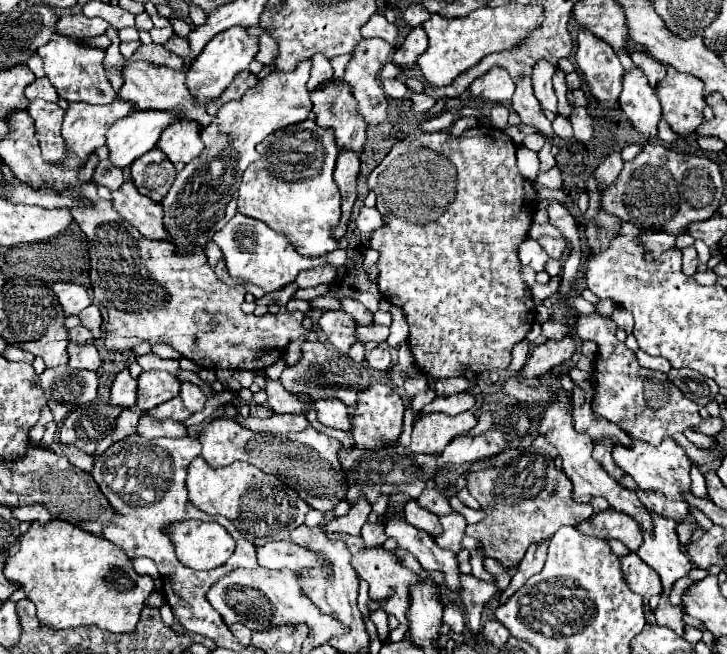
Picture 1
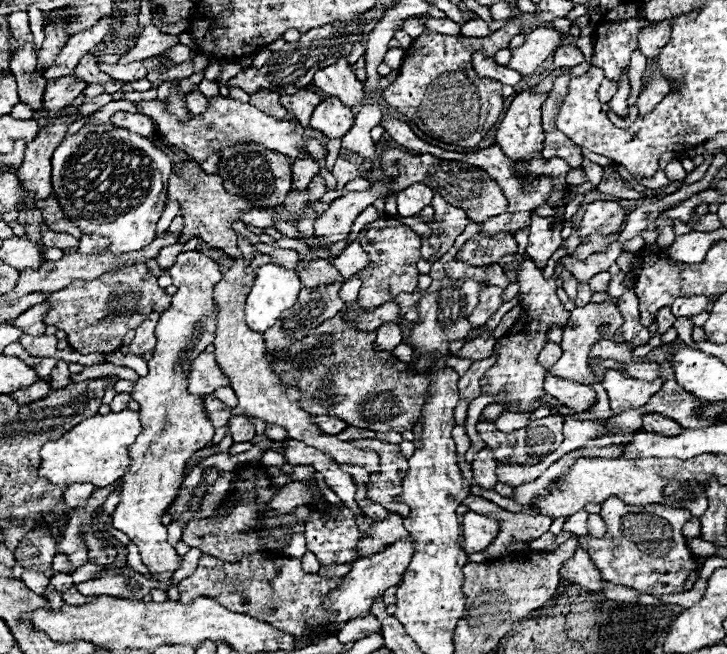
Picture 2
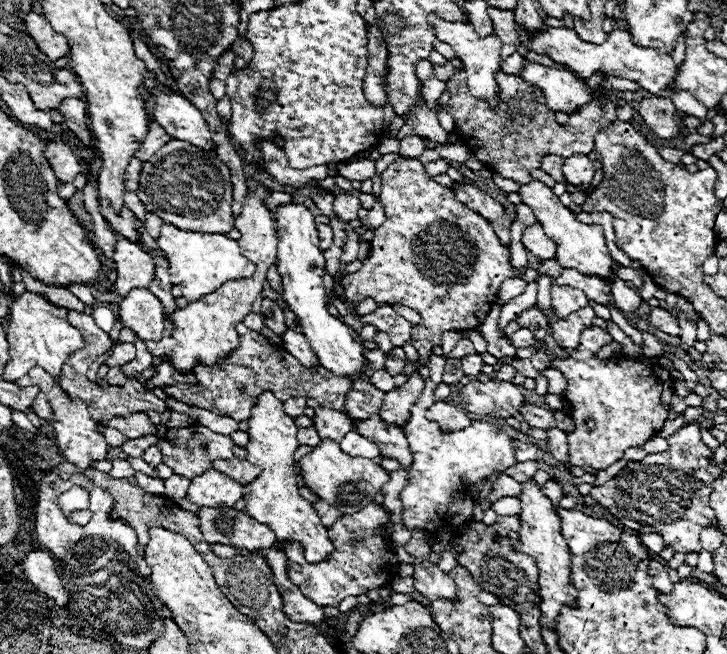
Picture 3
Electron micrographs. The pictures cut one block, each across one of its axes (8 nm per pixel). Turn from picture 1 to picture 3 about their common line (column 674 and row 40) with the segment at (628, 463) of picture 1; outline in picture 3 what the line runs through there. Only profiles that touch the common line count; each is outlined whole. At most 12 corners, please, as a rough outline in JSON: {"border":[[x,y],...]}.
{"border":[[432,16],[436,36],[464,62],[468,86],[496,108],[500,38]]}

